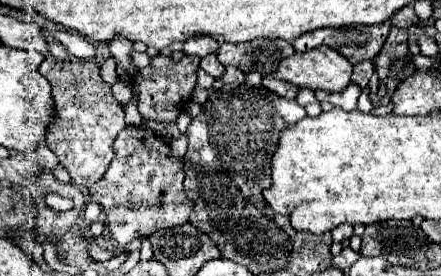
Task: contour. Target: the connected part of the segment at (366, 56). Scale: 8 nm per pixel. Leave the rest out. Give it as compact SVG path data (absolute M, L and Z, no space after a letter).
M391 22L373 24L373 26L355 26L355 28L317 28L303 36L299 36L293 42L293 48L297 52L309 52L321 44L327 44L335 50L339 50L351 64L373 60L387 34L389 34Z

